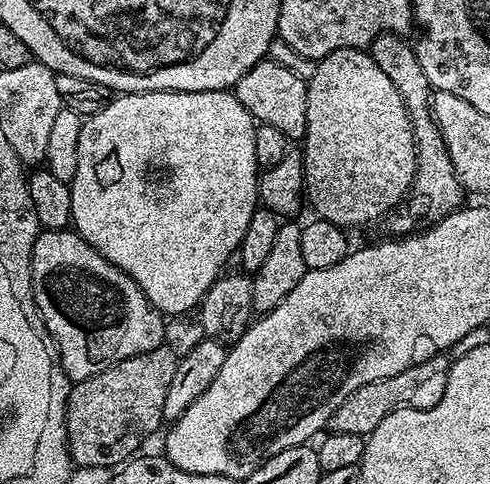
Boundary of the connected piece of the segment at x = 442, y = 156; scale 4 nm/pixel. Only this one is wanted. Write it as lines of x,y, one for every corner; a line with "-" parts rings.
378,34
369,47
369,53
377,68
393,80
397,92
407,102
407,111
411,114
411,122
415,125
415,179
411,189
407,191
405,201
386,219
385,225
395,236
406,236
416,233
434,222
440,222
446,214
460,209
465,202
465,191
457,180
457,172
453,172
453,160
449,160
449,152
445,148
445,140
437,128
435,119
431,117
431,96
433,87
425,76
421,64
417,64
414,45
406,42
406,37
398,34

